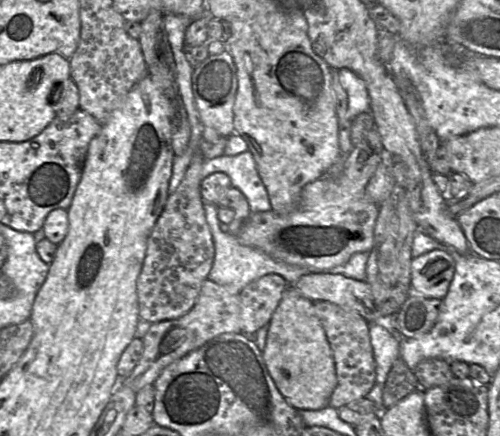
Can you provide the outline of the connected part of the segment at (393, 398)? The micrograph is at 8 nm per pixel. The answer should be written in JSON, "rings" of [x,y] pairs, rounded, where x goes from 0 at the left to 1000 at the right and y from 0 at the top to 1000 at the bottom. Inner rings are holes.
{"rings":[[[796,819],[784,837],[768,883],[768,936],[782,936],[838,890],[838,878],[828,853]]]}

